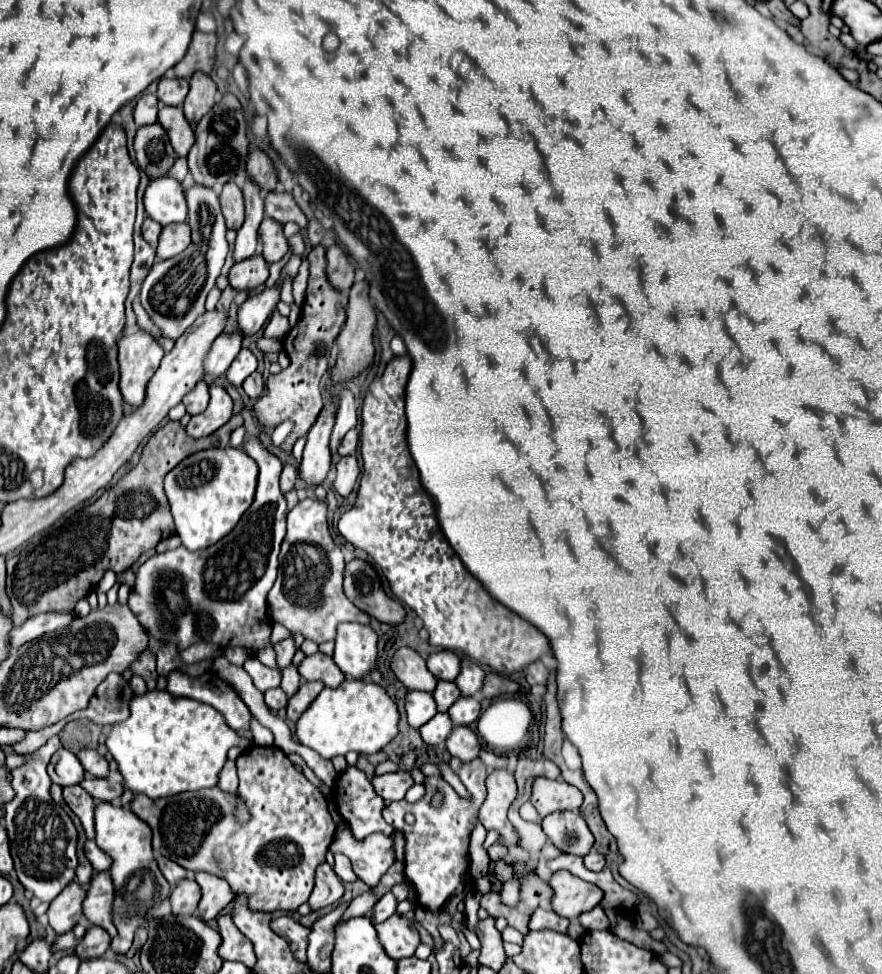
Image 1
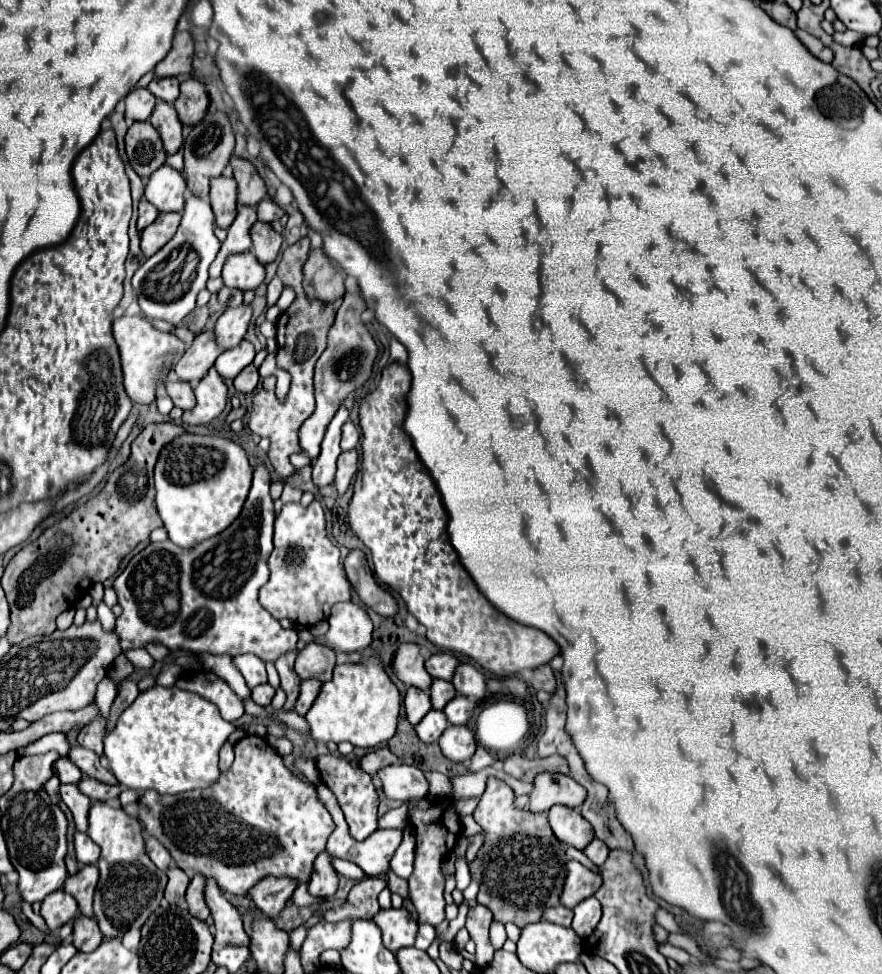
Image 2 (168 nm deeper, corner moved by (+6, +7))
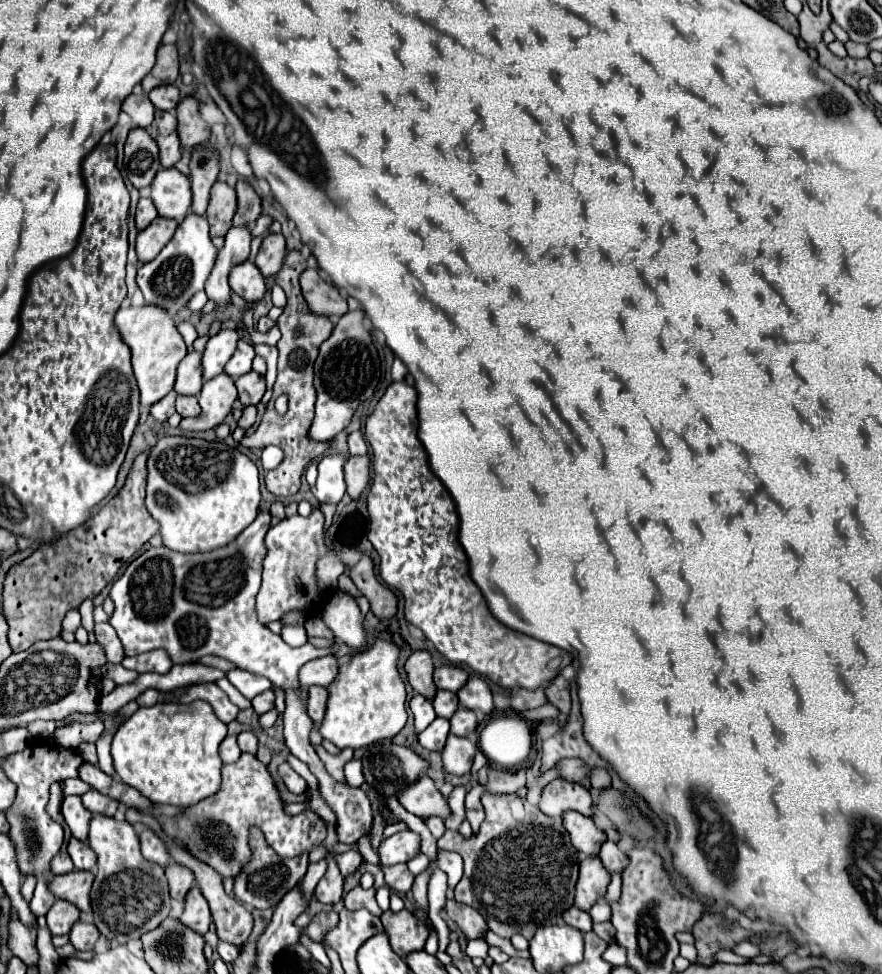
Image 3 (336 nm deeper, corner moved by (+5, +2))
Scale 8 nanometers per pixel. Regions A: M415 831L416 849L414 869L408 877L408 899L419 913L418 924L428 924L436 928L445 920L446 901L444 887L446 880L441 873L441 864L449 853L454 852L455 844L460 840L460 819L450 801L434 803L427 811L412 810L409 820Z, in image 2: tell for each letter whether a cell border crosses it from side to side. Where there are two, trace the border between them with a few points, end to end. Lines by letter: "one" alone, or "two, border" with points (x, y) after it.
A: one

